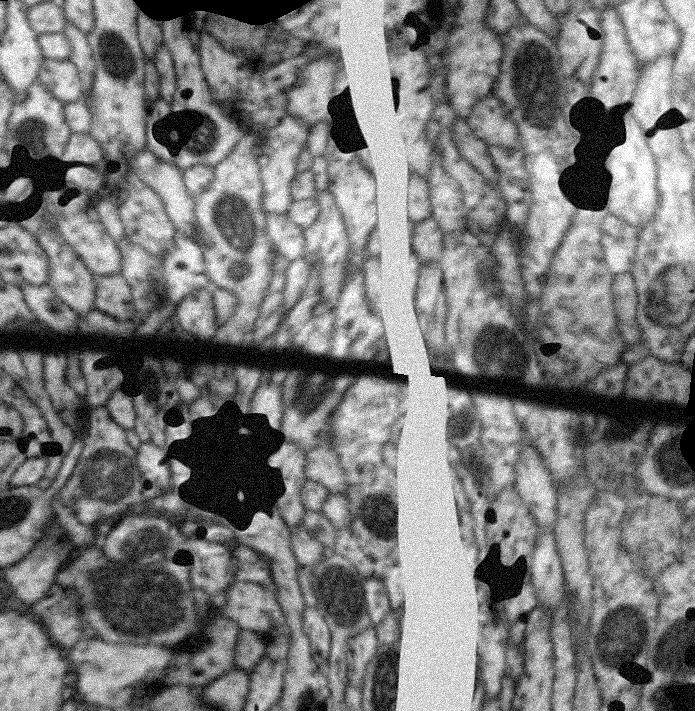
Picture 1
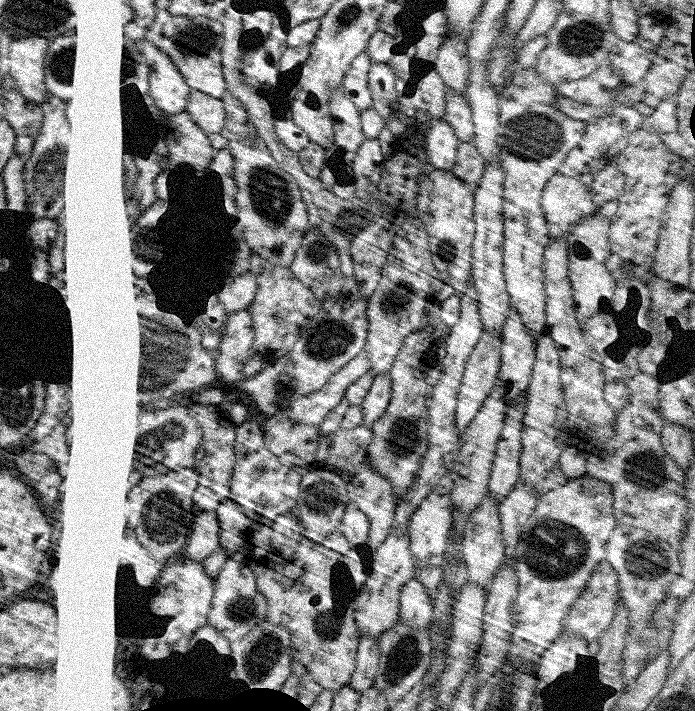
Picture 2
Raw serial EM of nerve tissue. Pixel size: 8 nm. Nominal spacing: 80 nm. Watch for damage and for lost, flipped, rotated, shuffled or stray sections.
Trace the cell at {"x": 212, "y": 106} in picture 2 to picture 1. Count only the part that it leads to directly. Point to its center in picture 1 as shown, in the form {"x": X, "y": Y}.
{"x": 114, "y": 296}

